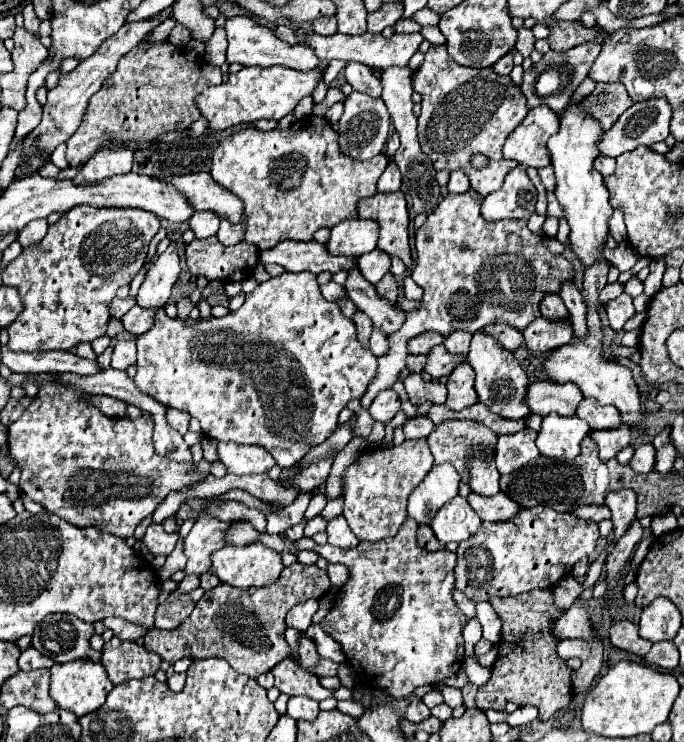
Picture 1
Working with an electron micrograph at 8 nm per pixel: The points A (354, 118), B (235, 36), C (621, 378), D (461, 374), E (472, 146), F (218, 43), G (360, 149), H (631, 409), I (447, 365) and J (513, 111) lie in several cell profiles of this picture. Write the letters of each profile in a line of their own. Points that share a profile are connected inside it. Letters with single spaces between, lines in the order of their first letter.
A G
B
C H
D
E J
F
I

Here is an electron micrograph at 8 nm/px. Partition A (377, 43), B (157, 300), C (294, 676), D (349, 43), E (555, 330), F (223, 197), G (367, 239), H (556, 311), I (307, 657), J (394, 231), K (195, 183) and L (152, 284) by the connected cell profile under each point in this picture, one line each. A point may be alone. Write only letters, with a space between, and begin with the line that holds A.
A D
B L
C
E
F K
G
H
I
J

